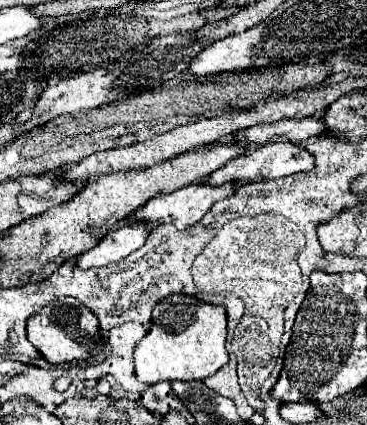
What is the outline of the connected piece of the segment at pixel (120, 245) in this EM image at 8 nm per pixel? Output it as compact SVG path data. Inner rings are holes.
M139 223L139 225L123 225L117 227L115 231L109 231L93 249L77 257L77 267L81 269L105 267L125 259L131 251L139 249L145 243L149 229L151 229L149 225Z

